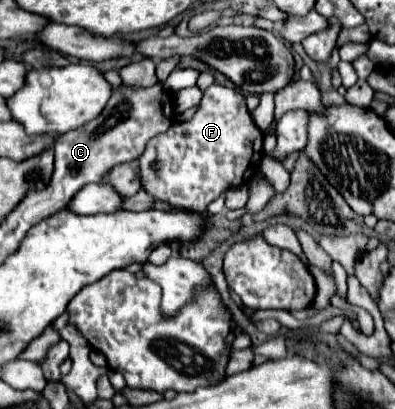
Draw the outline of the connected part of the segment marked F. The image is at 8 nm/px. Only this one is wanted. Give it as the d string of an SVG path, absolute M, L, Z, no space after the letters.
M214 84L204 90L200 108L196 110L196 114L190 120L176 122L168 132L154 136L148 142L144 154L138 158L142 190L146 190L152 198L170 204L172 208L188 208L188 210L204 212L206 206L212 200L216 200L222 192L248 184L250 178L258 172L258 162L260 162L260 158L264 158L262 138L264 138L264 134L256 128L248 108L246 108L244 96L240 92L236 92L234 88Z

